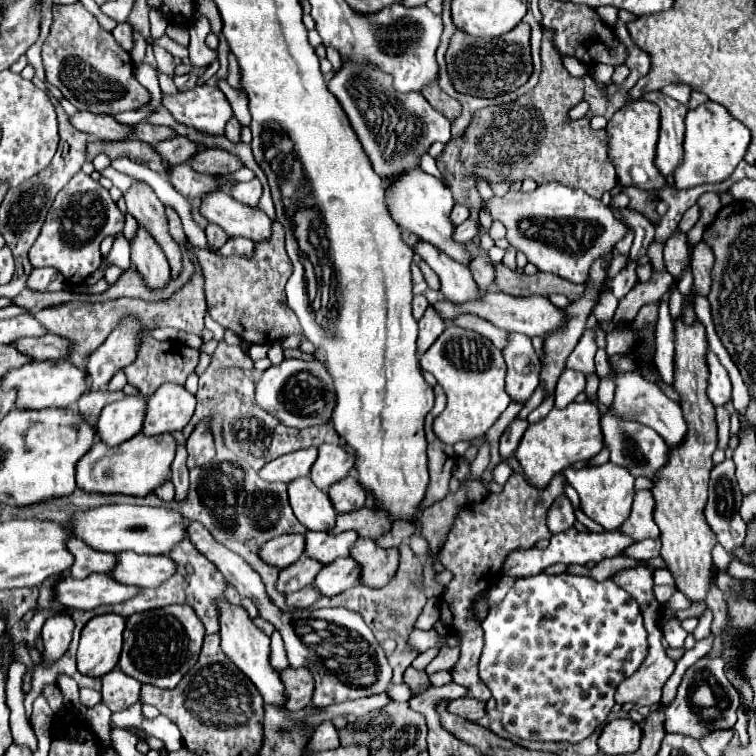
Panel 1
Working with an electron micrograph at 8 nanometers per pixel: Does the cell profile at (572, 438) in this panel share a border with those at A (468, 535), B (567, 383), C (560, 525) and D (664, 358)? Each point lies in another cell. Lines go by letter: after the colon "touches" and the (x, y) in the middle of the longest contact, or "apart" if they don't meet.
A: touches (547, 483)
B: touches (563, 408)
C: apart
D: apart

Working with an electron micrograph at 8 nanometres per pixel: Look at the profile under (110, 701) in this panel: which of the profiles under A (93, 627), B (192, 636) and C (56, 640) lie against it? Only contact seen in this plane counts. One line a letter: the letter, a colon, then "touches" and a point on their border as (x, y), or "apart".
A: touches (108, 672)
B: touches (129, 675)
C: apart

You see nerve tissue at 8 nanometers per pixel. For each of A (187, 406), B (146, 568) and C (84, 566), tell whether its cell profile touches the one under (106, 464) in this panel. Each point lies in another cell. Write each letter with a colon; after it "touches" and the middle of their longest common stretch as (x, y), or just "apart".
A: touches (156, 434)
B: apart
C: apart

